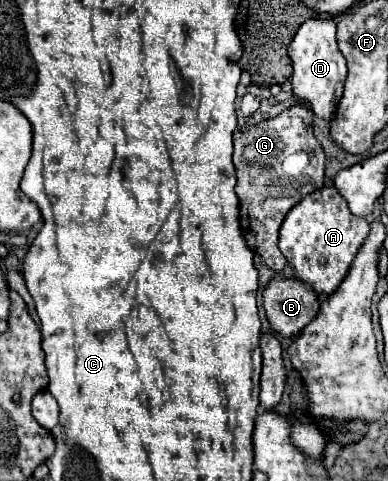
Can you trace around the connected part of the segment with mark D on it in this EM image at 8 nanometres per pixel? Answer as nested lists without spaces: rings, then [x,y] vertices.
[[[316,18],[306,20],[298,28],[290,44],[290,58],[294,66],[294,74],[292,74],[294,96],[300,102],[306,102],[318,118],[330,120],[342,98],[342,88],[344,88],[346,74],[348,74],[346,60],[336,44],[336,24],[330,18],[328,20],[316,20]]]

